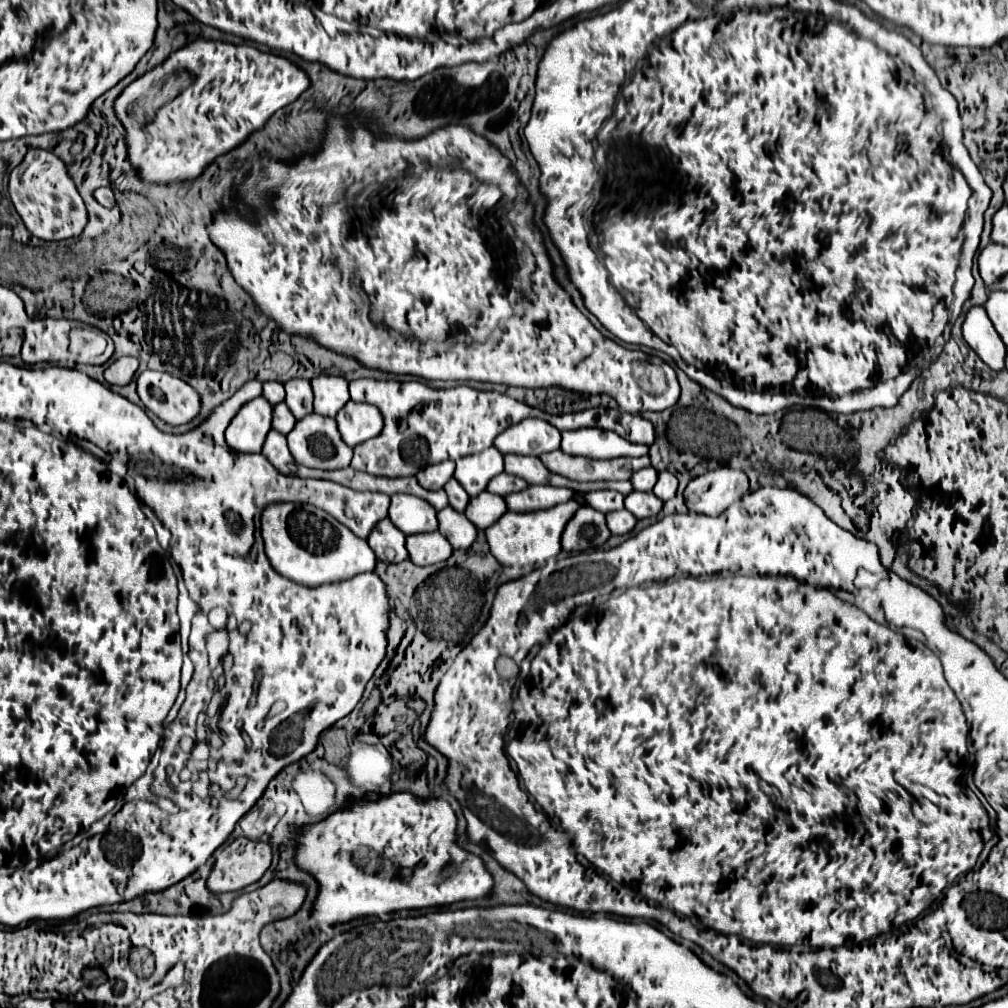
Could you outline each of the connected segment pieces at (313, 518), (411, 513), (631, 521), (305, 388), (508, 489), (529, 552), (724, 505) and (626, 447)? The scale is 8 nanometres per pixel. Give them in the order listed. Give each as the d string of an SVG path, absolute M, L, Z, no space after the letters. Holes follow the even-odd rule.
M276 503L262 513L262 539L272 567L292 579L294 583L318 587L326 583L340 583L354 575L374 571L376 555L366 539L356 537L346 525L336 521L326 511L306 503Z
M406 493L392 495L388 517L404 535L436 531L438 529L436 515L436 509L420 497L406 495Z
M622 509L622 511L608 513L606 523L608 523L608 529L612 531L612 535L626 535L626 533L630 533L634 529L638 519L630 511Z
M290 379L288 383L284 383L284 387L286 387L284 403L290 407L296 419L302 419L308 413L312 413L312 389L308 379Z
M500 473L496 475L490 483L488 483L488 491L490 493L496 493L496 495L510 495L514 491L524 491L528 487L528 483L516 475L510 475L510 473Z
M568 501L544 511L532 511L532 513L504 513L494 525L486 529L486 539L490 545L492 555L504 565L504 567L534 567L544 563L546 559L556 557L562 551L560 539L566 523L574 517L574 513L580 509L578 501Z
M720 465L700 477L694 477L684 491L684 499L686 507L694 513L720 515L748 491L750 483L744 471L730 465Z
M580 429L580 431L564 431L562 433L562 451L570 455L584 455L594 459L612 459L612 457L640 457L648 455L646 445L628 443L620 439L614 431L600 431L600 429ZM632 449L646 449L646 451L632 451Z

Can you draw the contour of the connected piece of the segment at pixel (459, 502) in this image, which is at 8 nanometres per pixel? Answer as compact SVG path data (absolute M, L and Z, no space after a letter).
M450 479L448 485L444 485L444 491L448 493L448 501L450 501L450 507L454 507L456 511L464 511L470 497L468 493L464 491L464 487L456 481L456 479Z

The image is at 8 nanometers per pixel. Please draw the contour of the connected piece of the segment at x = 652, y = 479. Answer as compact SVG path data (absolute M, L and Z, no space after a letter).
M646 467L646 469L640 469L632 475L632 485L636 491L652 491L652 487L656 485L658 481L658 471L654 467Z

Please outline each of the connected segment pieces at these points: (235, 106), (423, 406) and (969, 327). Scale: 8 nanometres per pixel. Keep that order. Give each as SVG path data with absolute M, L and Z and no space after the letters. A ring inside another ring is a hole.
M196 39L131 82L114 101L114 110L126 130L128 161L140 181L172 185L200 177L216 157L228 153L252 131L264 127L278 109L296 101L310 85L308 73L282 55L264 53L250 45ZM181 69L194 73L196 81L176 99L160 107L150 125L143 127L128 115L129 106L153 84Z
M356 379L350 383L350 397L352 401L378 407L384 417L382 433L362 445L356 445L350 463L350 467L358 471L368 471L380 477L410 477L422 471L428 463L436 465L446 459L456 461L458 457L480 453L510 427L508 417L514 417L510 397L496 391L476 391L466 385L430 389L420 381L398 383Z
M974 305L968 309L964 325L962 325L964 341L978 353L978 357L994 371L1000 371L1004 367L1004 355L1006 347L996 333L986 307Z

